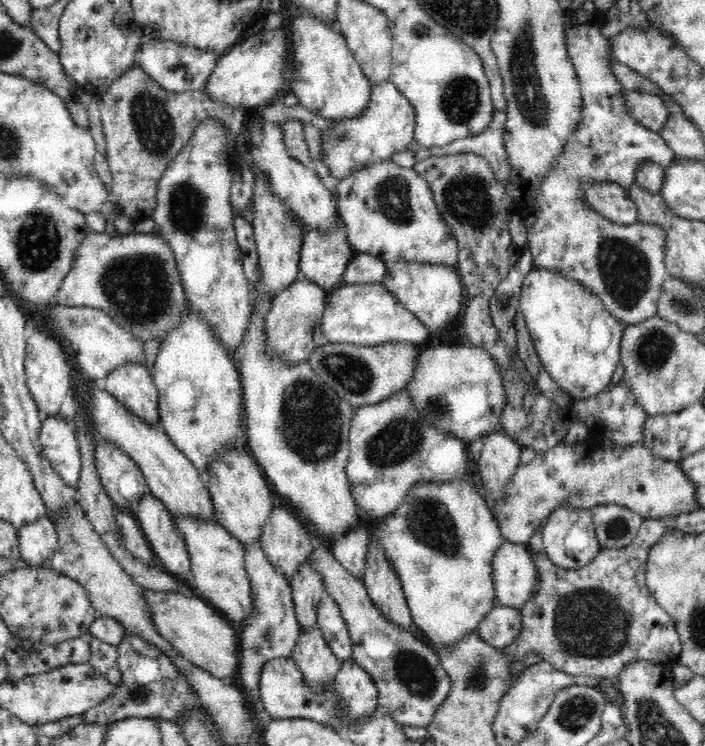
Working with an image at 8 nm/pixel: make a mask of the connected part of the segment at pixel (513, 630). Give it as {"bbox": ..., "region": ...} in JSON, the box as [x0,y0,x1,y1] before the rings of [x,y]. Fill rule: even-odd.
{"bbox":[477,604,522,648],"region":[[[495,604],[480,621],[477,628],[479,637],[494,648],[508,646],[522,630],[522,615],[519,609]]]}

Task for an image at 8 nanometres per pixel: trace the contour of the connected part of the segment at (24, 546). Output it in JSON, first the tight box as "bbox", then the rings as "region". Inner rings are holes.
{"bbox":[18,514,58,567],"region":[[[45,514],[36,522],[18,529],[21,559],[30,567],[38,567],[53,558],[58,551],[58,533],[54,524]]]}

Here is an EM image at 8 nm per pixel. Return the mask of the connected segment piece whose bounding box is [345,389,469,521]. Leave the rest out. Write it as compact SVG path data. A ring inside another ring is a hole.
M403 389L382 402L356 408L345 471L362 517L379 521L396 512L414 483L448 482L466 475L468 453L462 440L428 424Z

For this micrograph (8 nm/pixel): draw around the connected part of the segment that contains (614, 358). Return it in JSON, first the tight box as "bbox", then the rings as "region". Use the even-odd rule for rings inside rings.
{"bbox":[519,267,625,401],"region":[[[533,267],[523,280],[519,309],[540,361],[566,394],[581,401],[606,388],[620,364],[625,327],[606,310],[598,296],[558,271]]]}

